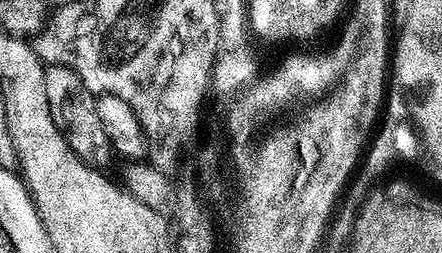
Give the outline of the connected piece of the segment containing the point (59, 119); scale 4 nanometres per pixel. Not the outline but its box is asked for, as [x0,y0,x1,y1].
[43,65,114,167]

